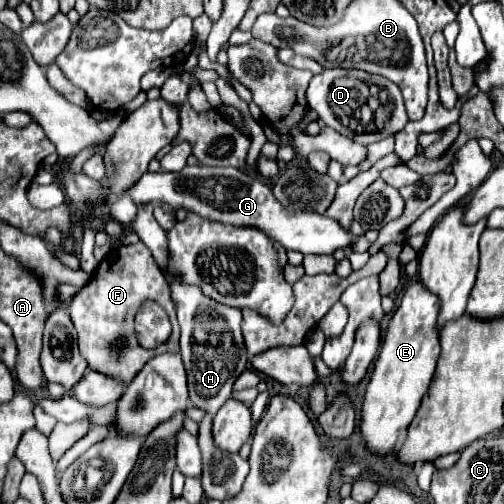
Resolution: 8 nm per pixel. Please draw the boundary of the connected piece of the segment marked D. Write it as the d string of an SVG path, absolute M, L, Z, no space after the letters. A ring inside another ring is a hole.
M325 69L321 75L315 75L307 87L307 103L327 127L361 145L399 133L409 121L401 89L385 77L359 69Z

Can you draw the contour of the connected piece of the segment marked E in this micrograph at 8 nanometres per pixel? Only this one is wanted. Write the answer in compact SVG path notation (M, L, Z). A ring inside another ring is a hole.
M417 279L407 287L401 305L397 307L397 311L389 321L381 351L373 367L371 381L365 391L361 415L361 433L363 439L367 441L367 447L373 453L385 455L395 447L399 429L411 423L415 411L419 409L421 397L429 389L429 383L435 373L435 363L441 353L439 327L437 327L439 311L441 311L439 297Z

